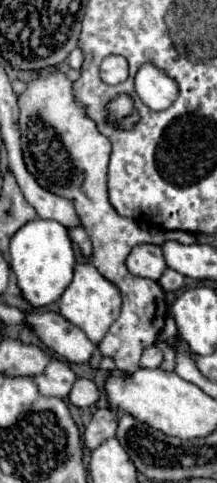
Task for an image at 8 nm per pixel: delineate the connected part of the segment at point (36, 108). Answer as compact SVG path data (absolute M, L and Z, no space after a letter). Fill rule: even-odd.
M55 71L47 77L31 81L27 91L19 97L19 109L23 157L27 169L41 187L67 197L75 205L79 223L93 243L93 253L89 257L91 265L121 291L121 315L99 343L99 351L101 355L111 357L125 377L131 377L139 369L143 351L155 345L165 327L167 301L159 283L131 275L125 267L125 259L139 243L163 243L163 239L175 239L183 245L191 245L197 241L197 237L187 231L141 231L135 219L121 217L111 207L107 199L107 163L111 143L97 131L95 123L85 117L83 107L73 101L71 81L63 73Z

